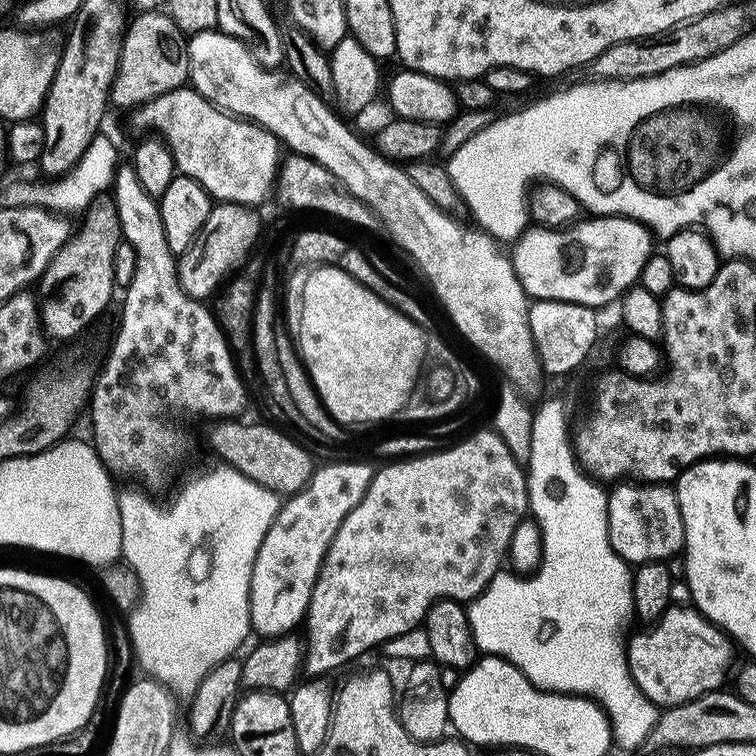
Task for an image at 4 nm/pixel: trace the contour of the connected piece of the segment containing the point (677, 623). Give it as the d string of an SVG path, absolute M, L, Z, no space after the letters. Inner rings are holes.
M673 606L648 632L640 632L628 640L628 665L634 682L650 698L657 709L667 710L689 704L708 692L718 692L729 683L732 659L737 645L717 624L701 616L695 607Z

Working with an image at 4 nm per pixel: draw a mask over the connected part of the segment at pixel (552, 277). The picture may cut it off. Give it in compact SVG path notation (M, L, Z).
M625 216L588 219L592 220L584 218L567 228L532 226L515 241L516 253L511 253L510 259L524 291L533 301L553 300L603 310L614 302L616 304L622 301L629 290L639 285L642 270L646 270L646 262L650 262L650 258L654 255L652 229L638 223L637 220L628 220Z

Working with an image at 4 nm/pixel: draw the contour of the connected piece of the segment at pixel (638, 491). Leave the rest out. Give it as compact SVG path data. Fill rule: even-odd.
M620 482L611 489L608 497L608 533L614 550L629 566L672 562L676 555L684 552L686 526L682 518L680 503L675 491L668 486L629 486Z

